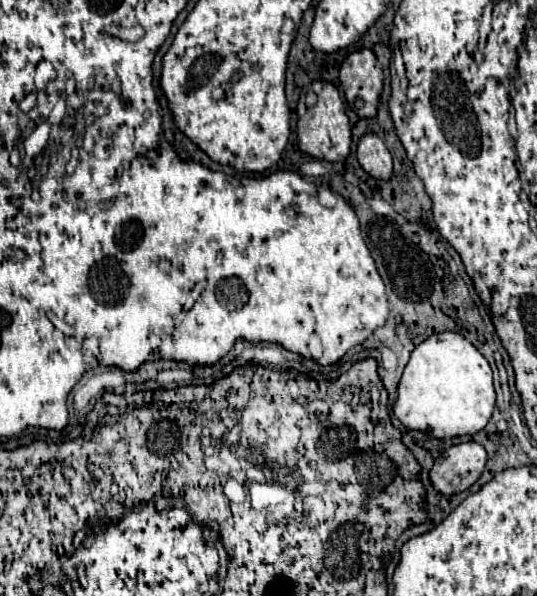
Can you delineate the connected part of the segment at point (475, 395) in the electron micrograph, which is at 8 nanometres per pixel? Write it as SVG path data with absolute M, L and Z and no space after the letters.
M440 332L426 338L410 356L410 362L404 368L402 380L398 384L398 400L394 404L394 416L410 430L426 432L434 438L456 438L472 436L480 432L494 410L494 386L492 386L492 368L488 360L458 332Z

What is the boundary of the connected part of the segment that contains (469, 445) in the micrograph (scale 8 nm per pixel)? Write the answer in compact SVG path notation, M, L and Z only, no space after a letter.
M462 442L450 446L430 470L430 480L440 494L456 494L468 490L484 472L486 450L478 442Z

